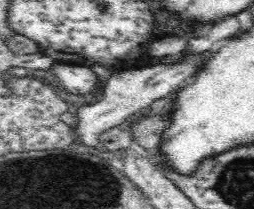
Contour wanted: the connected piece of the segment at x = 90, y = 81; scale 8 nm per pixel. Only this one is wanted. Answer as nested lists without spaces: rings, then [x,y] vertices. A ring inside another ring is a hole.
[[[54,60],[49,72],[53,74],[53,80],[59,81],[71,94],[85,94],[96,87],[96,77],[89,67],[83,67],[74,62]]]

